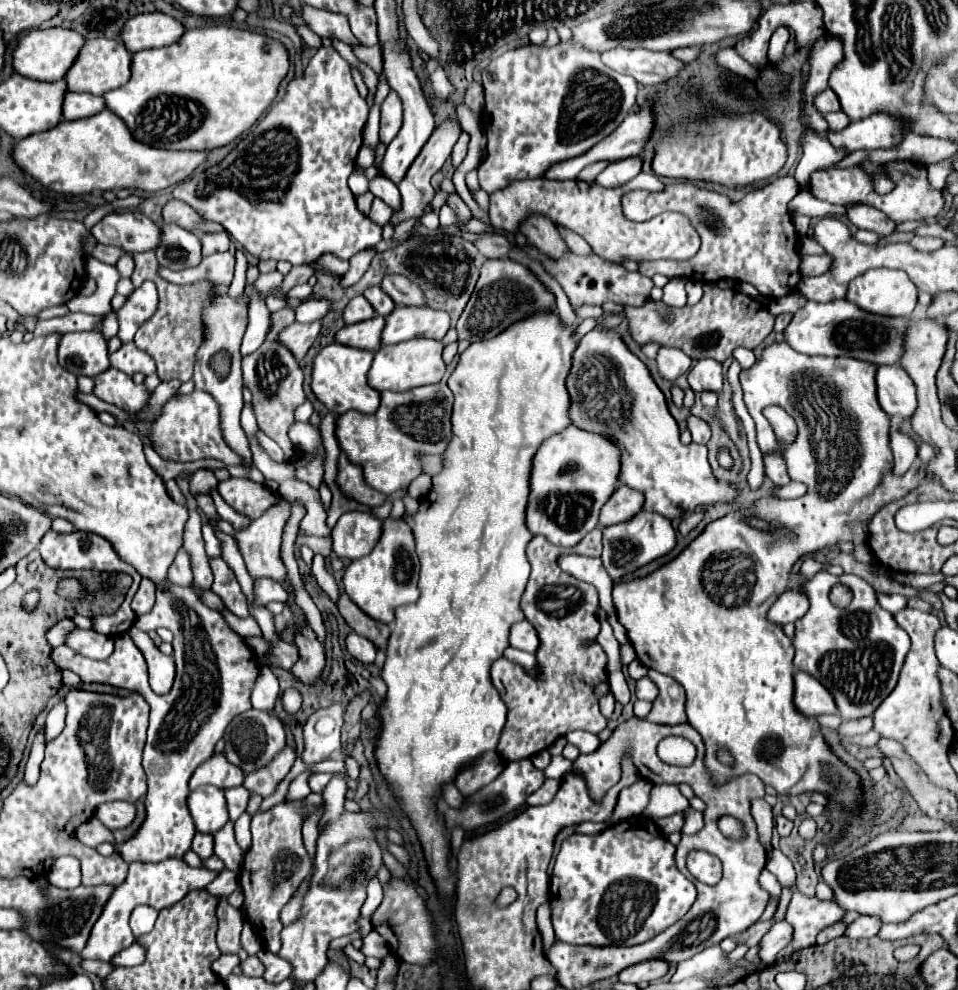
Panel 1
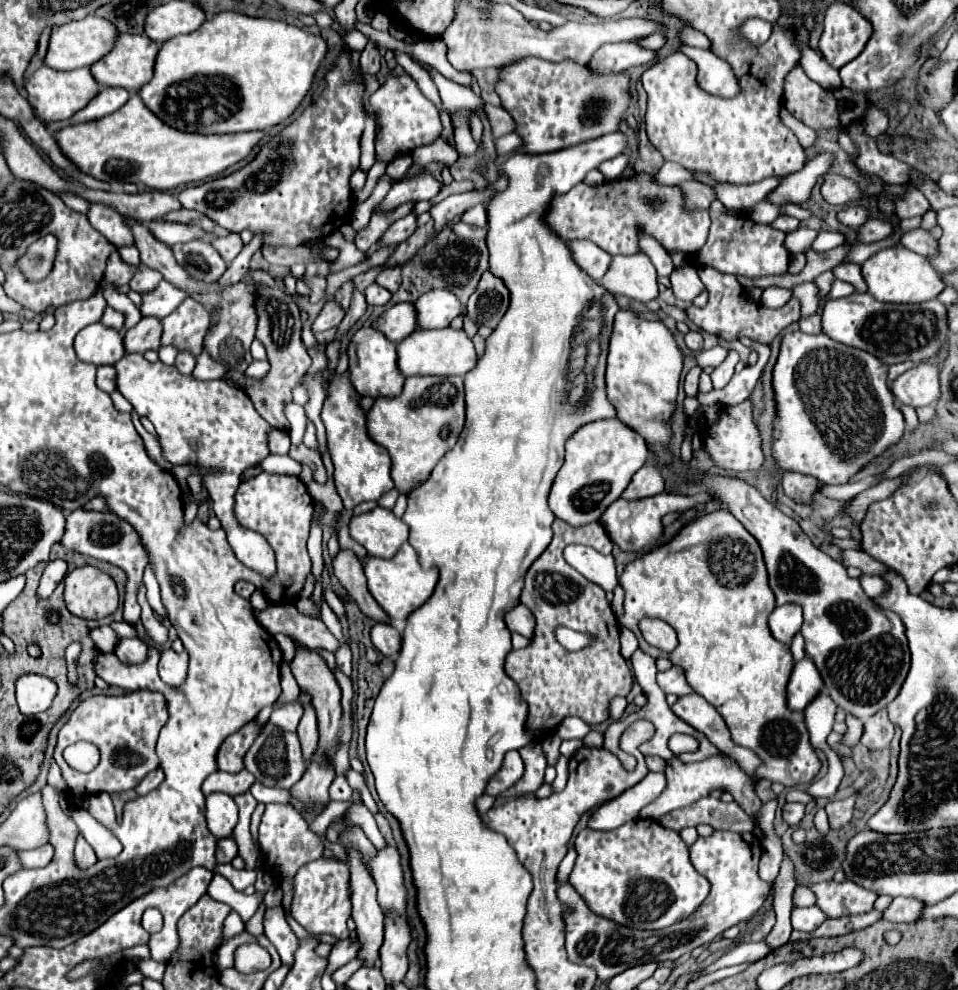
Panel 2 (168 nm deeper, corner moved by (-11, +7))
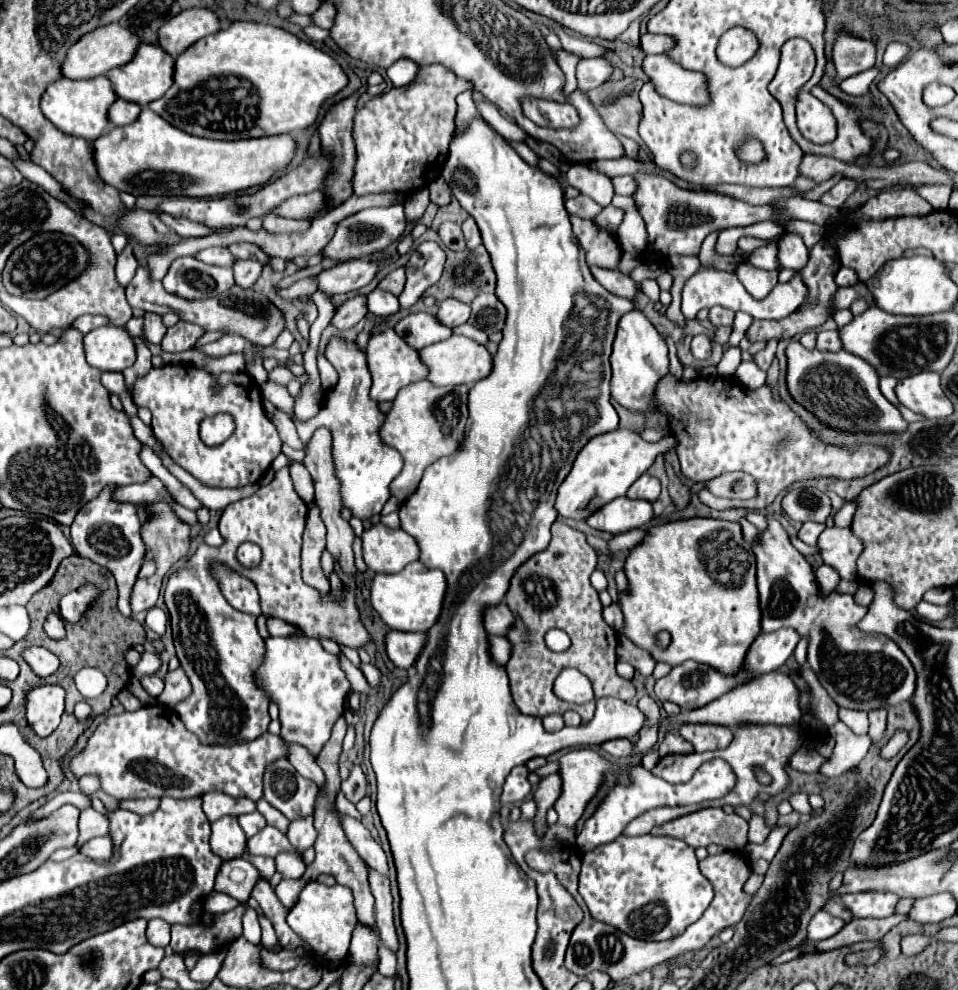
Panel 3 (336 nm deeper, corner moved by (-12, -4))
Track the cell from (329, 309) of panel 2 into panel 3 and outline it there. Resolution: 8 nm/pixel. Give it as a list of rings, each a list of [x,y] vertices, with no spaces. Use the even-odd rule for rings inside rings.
[[[354,296],[346,300],[334,314],[332,324],[338,330],[348,330],[356,326],[364,316],[368,316],[368,306],[366,306],[366,296]]]

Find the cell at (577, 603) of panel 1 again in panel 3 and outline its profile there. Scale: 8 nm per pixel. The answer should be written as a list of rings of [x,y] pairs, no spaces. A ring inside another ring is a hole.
[[[562,522],[552,524],[552,540],[546,550],[528,558],[512,576],[510,588],[506,592],[506,604],[514,612],[516,622],[508,630],[506,638],[512,644],[510,660],[506,662],[506,674],[510,678],[510,690],[514,704],[522,714],[546,716],[564,710],[576,710],[582,722],[590,722],[596,700],[604,696],[632,700],[636,688],[630,680],[616,674],[616,642],[618,632],[610,628],[602,618],[602,604],[598,592],[588,584],[588,576],[596,568],[596,552],[588,546],[584,534]],[[550,628],[560,628],[568,632],[572,646],[564,652],[550,652],[544,642],[544,634]],[[564,668],[578,668],[594,688],[594,700],[584,704],[570,704],[560,700],[554,690],[554,678]]]

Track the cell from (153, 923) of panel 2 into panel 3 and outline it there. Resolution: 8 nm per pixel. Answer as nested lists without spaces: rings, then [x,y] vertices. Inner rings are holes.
[[[156,918],[148,922],[148,930],[146,930],[146,938],[150,944],[154,946],[162,946],[166,948],[170,944],[170,924]]]

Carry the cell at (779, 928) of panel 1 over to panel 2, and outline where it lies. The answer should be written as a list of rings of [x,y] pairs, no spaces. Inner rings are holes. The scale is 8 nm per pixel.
[[[815,905],[813,907],[803,907],[803,909],[793,909],[793,913],[791,913],[793,929],[803,931],[803,933],[815,931],[825,919],[827,919],[827,915],[823,915],[823,911]]]

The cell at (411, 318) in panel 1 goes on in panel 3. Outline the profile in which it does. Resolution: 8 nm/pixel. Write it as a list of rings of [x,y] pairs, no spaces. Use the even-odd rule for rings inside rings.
[[[448,298],[448,300],[444,300],[440,304],[436,318],[440,322],[444,322],[444,326],[448,326],[448,328],[464,324],[470,318],[470,306],[460,302],[460,300],[456,300],[456,298]]]

